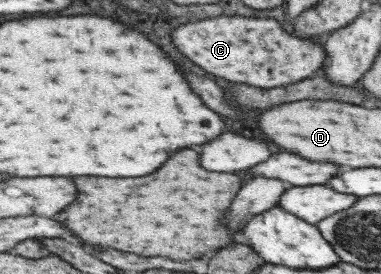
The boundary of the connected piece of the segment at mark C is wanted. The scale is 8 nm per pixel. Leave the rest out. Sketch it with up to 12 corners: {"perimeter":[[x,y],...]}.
{"perimeter":[[273,18],[175,28],[177,50],[229,82],[275,88],[327,60]]}

